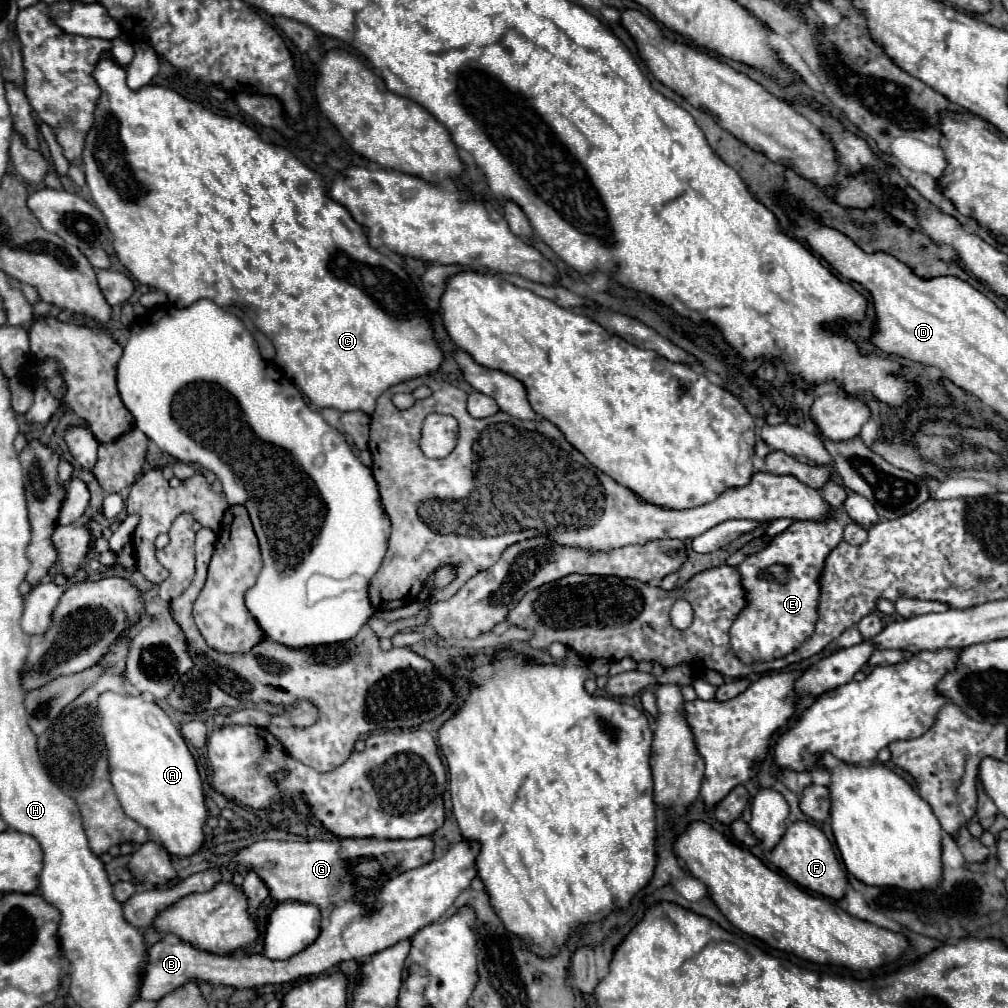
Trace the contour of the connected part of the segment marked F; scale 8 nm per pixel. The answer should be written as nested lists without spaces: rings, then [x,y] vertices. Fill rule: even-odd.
[[[795,821],[787,827],[779,845],[771,851],[769,861],[777,869],[781,869],[789,879],[793,879],[797,885],[801,885],[809,891],[815,891],[815,893],[829,897],[829,899],[835,899],[835,901],[843,899],[843,895],[845,895],[847,875],[841,869],[829,839],[825,837],[825,833],[819,827],[815,827],[807,821]]]

